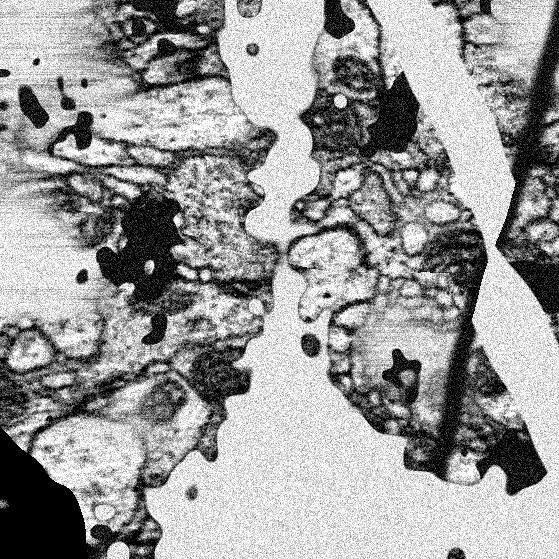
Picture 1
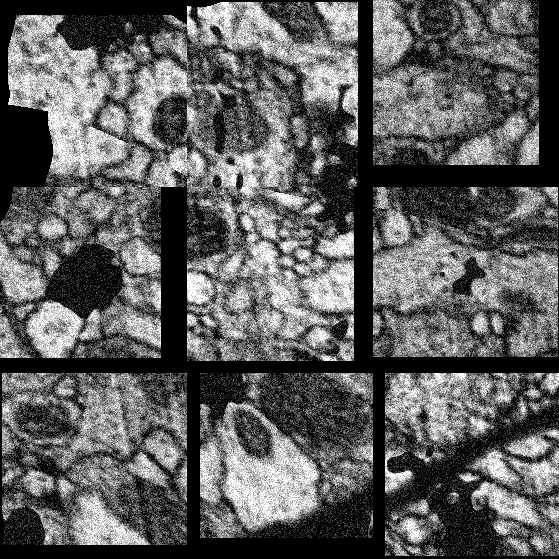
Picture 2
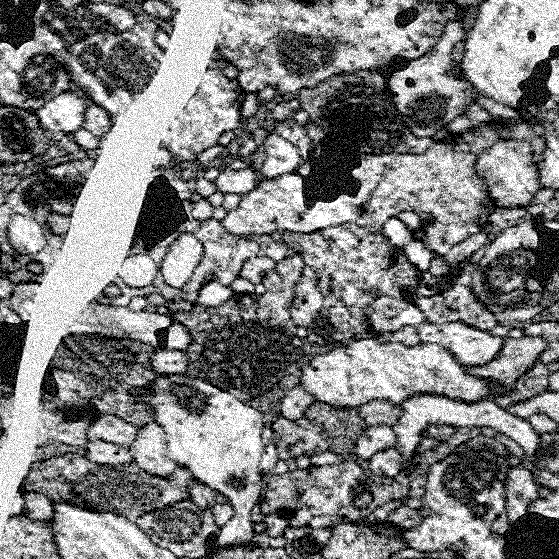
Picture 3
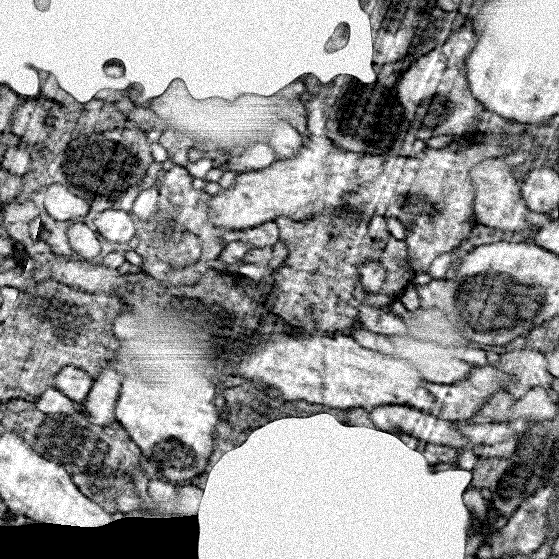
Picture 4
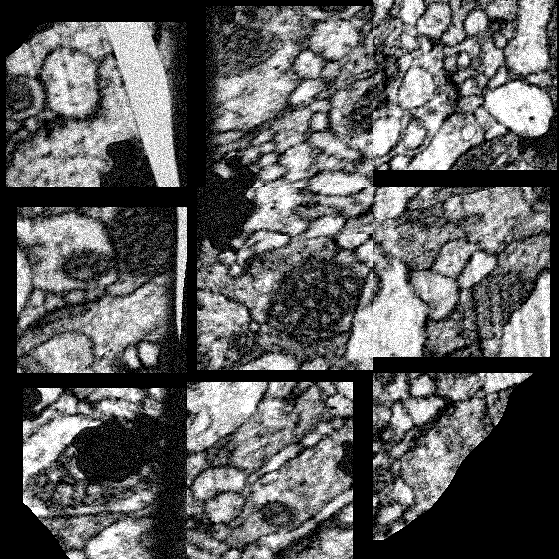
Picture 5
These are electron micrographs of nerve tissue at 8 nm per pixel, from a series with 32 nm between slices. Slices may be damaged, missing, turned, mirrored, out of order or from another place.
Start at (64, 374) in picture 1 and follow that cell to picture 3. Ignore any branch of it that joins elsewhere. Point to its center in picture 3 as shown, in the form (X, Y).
(507, 165)

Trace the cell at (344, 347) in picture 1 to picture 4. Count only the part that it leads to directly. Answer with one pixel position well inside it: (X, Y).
(285, 138)

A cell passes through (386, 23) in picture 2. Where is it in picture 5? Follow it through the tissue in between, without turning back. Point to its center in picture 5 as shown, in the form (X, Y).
(69, 77)

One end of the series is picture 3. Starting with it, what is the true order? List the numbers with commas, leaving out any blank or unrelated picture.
3, 5, 2, 4, 1

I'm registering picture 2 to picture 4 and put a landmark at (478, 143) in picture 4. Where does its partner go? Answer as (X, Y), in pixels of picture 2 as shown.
(541, 238)

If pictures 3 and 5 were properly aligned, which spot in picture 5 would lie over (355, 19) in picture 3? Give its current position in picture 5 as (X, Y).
(62, 154)

